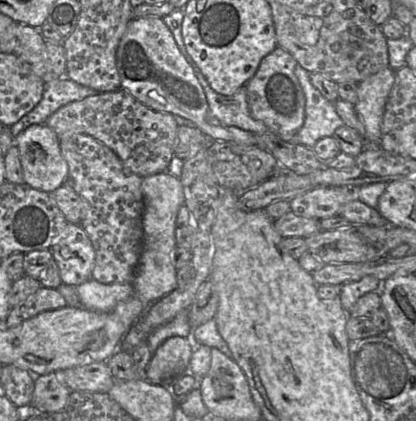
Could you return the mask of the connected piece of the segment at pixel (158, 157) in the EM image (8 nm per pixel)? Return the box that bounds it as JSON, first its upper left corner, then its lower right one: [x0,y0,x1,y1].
[44,90,177,177]

